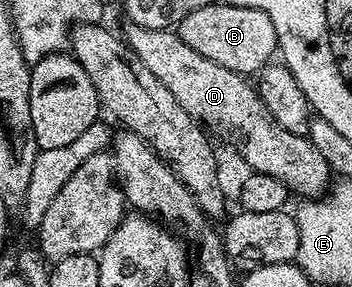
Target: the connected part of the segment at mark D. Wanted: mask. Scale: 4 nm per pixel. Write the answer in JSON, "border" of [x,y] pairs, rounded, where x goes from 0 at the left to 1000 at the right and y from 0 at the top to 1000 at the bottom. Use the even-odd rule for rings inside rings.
{"border":[[[364,84],[358,98],[355,139],[401,206],[401,220],[412,220],[412,233],[423,233],[423,247],[435,247],[435,261],[446,261],[446,275],[457,275],[457,289],[469,289],[480,317],[491,317],[503,359],[514,359],[514,373],[526,373],[526,387],[537,387],[537,401],[548,401],[554,422],[597,453],[614,481],[622,474],[628,488],[668,505],[670,526],[690,544],[693,568],[705,575],[705,592],[787,624],[830,676],[852,672],[852,690],[861,693],[903,693],[932,669],[946,606],[912,526],[889,512],[881,477],[798,443],[798,429],[776,415],[776,401],[736,338],[733,307],[716,286],[710,296],[702,286],[710,279],[693,258],[651,247],[605,220],[605,206],[582,206],[582,192],[560,192],[560,178],[548,178],[548,164],[537,164],[537,150],[517,143],[506,111],[486,101],[415,101],[378,84]]]}

